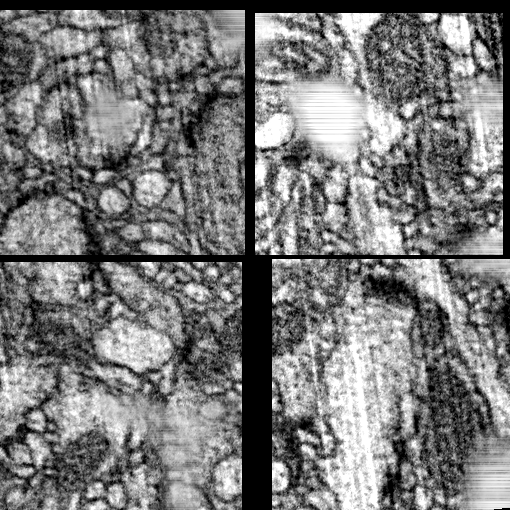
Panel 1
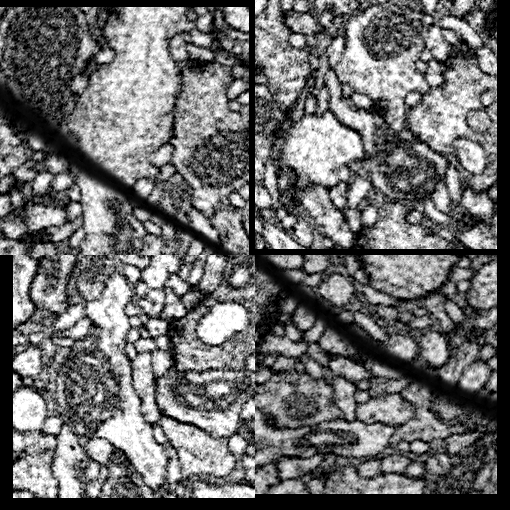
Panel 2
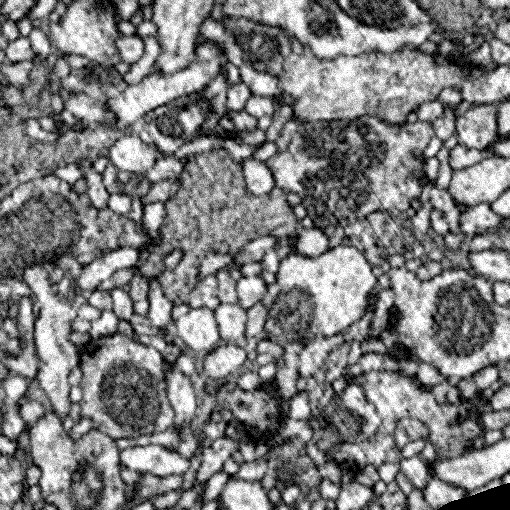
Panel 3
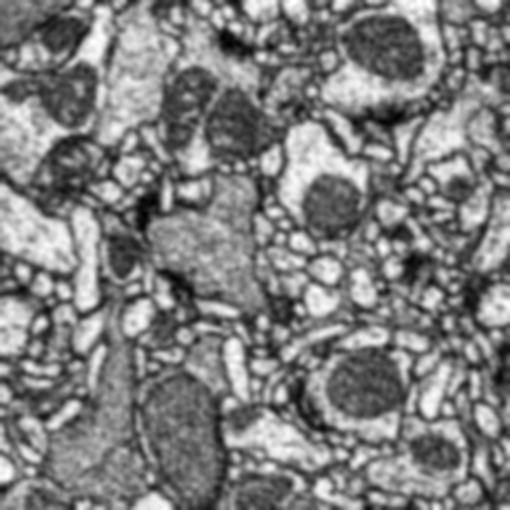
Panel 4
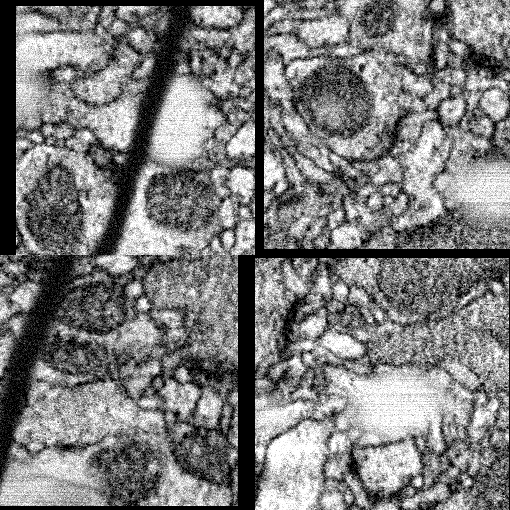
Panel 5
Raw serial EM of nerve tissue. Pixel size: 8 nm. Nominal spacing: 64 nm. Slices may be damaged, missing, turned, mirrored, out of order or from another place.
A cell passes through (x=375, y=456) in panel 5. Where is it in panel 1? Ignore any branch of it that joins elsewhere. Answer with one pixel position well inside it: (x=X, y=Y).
(x=491, y=134)

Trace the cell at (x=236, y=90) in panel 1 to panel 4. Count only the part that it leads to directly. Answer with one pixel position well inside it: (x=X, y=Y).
(x=234, y=355)

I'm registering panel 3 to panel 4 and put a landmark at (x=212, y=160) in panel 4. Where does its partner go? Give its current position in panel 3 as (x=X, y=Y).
(x=299, y=182)

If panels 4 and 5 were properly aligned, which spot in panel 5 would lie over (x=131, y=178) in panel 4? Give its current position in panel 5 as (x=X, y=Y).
(x=190, y=389)

